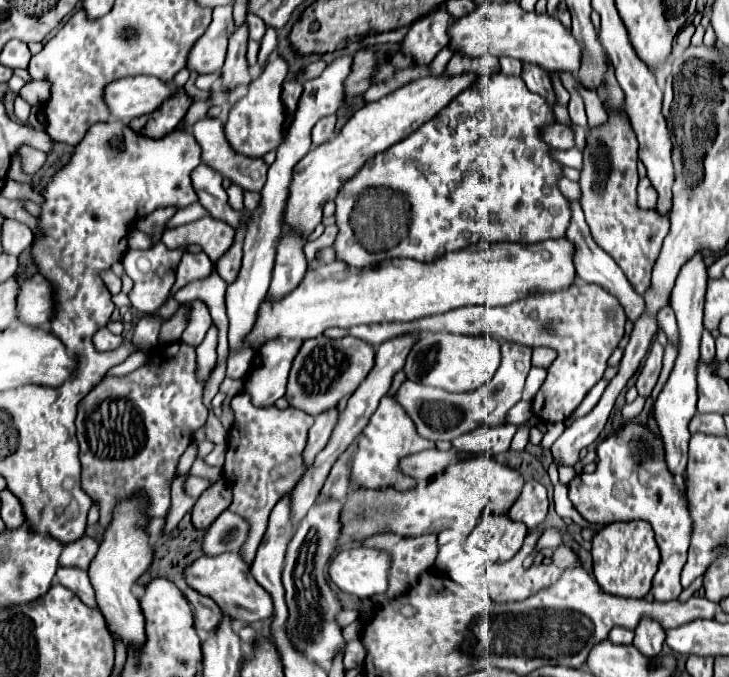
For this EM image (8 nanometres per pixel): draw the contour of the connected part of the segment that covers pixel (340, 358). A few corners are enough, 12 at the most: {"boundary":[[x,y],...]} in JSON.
{"boundary":[[343,336],[303,342],[287,402],[311,416],[351,396],[375,346]]}

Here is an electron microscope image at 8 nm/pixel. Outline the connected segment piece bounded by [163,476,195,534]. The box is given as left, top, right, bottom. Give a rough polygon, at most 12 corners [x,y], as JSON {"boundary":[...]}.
{"boundary":[[187,476],[171,484],[171,508],[165,516],[163,534],[181,522],[195,500],[183,494]]}

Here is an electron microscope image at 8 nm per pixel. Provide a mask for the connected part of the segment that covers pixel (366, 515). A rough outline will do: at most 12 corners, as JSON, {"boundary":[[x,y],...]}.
{"boundary":[[487,456],[411,492],[351,492],[343,538],[405,536],[505,514],[523,476]]}

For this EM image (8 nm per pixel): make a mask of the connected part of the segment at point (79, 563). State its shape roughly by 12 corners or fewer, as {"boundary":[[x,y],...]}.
{"boundary":[[93,538],[63,546],[59,564],[87,572],[99,544]]}

